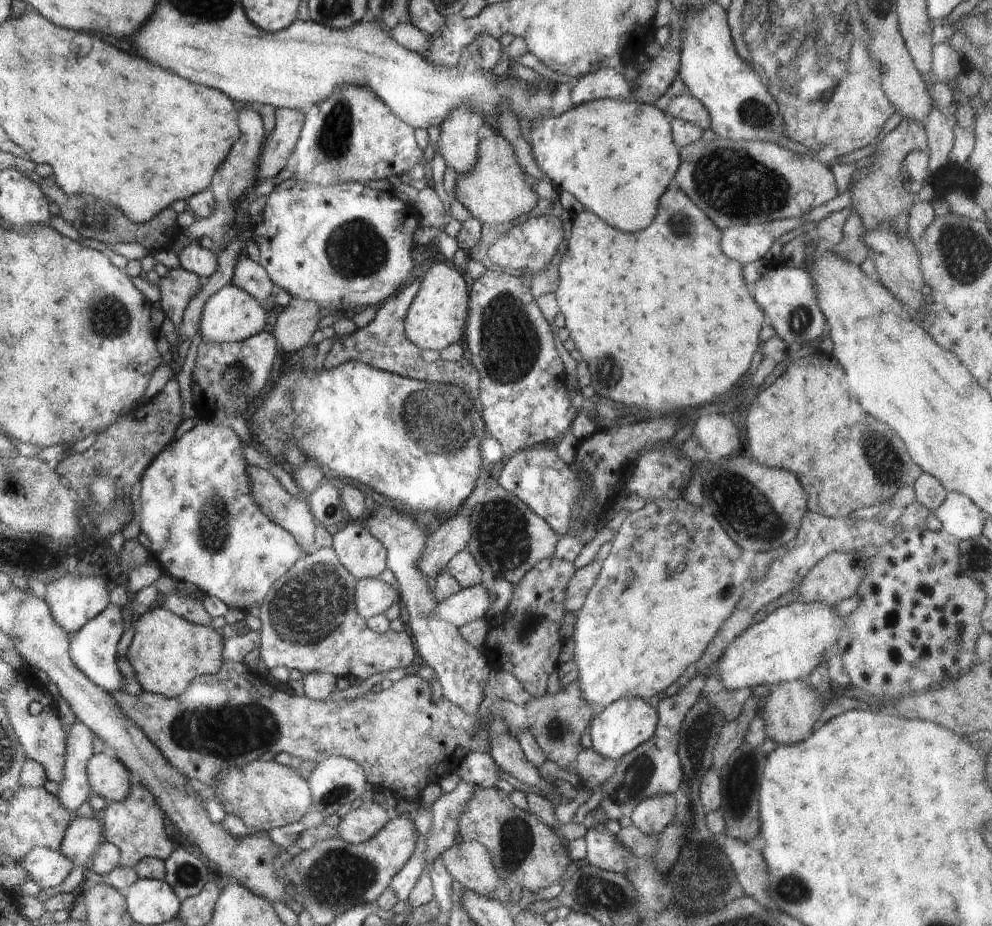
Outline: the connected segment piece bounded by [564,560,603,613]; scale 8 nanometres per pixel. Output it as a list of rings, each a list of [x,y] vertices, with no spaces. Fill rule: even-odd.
[[[602,560],[594,561],[581,569],[576,569],[572,580],[566,586],[566,602],[564,602],[566,612],[576,613],[577,610],[580,610],[586,600],[586,595],[600,574],[602,563]]]

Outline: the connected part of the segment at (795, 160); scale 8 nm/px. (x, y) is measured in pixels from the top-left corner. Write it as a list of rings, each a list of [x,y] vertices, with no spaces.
[[[714,138],[712,142],[698,140],[696,144],[679,148],[680,166],[674,176],[674,190],[682,190],[717,227],[722,230],[732,225],[762,224],[786,218],[798,218],[820,208],[834,196],[838,196],[838,186],[831,167],[818,162],[814,157],[784,149],[773,142],[760,140]]]

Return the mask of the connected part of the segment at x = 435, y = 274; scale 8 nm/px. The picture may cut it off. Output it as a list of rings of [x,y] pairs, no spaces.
[[[444,262],[432,264],[420,282],[420,290],[414,297],[406,320],[405,334],[421,350],[443,350],[450,344],[458,342],[468,324],[468,303],[470,288],[458,269],[447,266]]]

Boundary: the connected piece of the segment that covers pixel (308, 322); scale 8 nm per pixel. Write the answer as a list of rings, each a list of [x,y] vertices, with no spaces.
[[[293,297],[287,306],[272,312],[268,329],[272,331],[279,347],[286,352],[296,352],[308,346],[312,334],[318,330],[323,306],[314,300]]]

